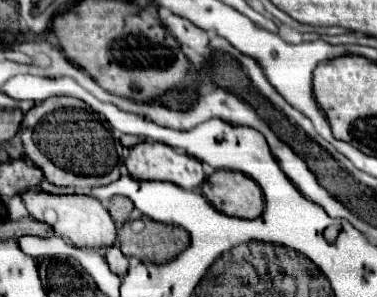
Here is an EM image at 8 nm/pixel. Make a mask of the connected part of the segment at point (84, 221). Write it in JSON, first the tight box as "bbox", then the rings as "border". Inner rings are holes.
{"bbox":[21,191,117,247],"border":[[[31,191],[21,195],[29,215],[53,227],[53,231],[67,239],[75,247],[111,247],[117,241],[117,229],[109,211],[89,195],[49,195],[43,191]]]}

